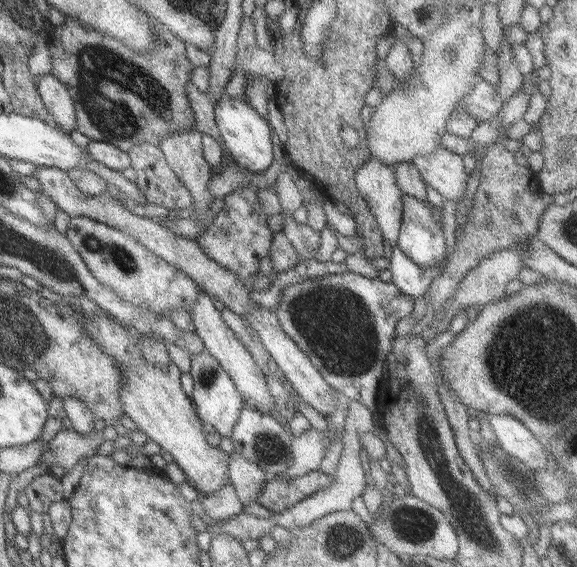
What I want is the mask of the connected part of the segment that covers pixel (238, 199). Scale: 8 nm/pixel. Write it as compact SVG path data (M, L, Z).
M254 185L237 187L225 195L224 205L208 224L207 230L198 237L197 246L212 261L220 264L226 271L239 277L254 274L258 261L269 256L269 243L273 233L266 226L266 215L259 206Z

